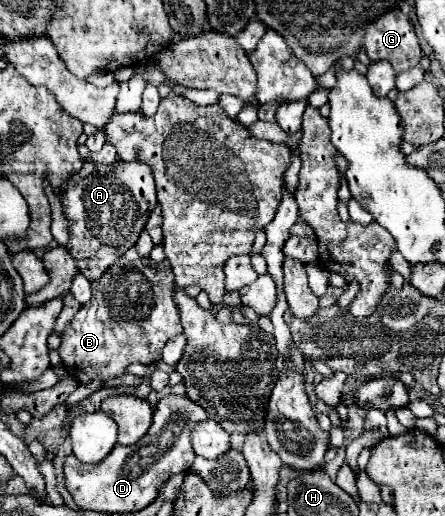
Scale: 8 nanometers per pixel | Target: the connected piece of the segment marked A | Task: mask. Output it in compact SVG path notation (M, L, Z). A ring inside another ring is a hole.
M140 160L114 164L84 162L82 170L72 174L60 194L64 214L70 220L70 242L66 244L72 256L80 262L80 274L90 282L100 278L108 266L128 248L132 248L144 230L150 212L158 204L154 192L152 168ZM92 244L94 250L92 250Z

